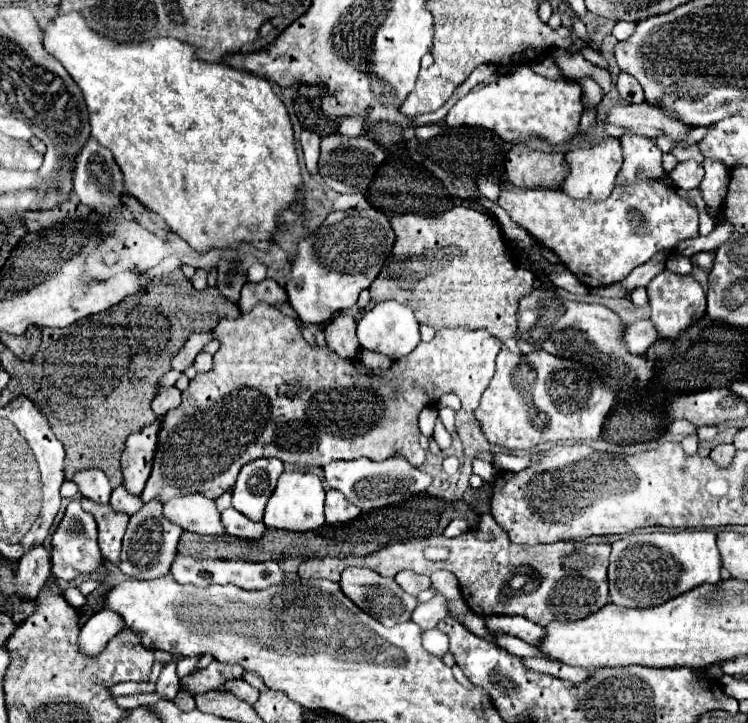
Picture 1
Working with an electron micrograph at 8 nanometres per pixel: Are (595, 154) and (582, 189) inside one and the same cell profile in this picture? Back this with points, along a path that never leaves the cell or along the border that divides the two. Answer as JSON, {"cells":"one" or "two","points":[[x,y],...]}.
{"cells":"one","points":[[586,171]]}

